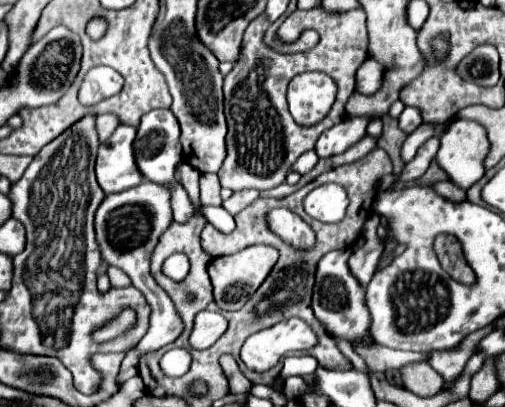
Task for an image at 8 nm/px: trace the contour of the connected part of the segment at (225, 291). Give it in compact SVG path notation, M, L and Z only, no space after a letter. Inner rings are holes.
M252 246L252 248L244 248L236 254L210 260L208 274L212 278L214 298L216 298L216 304L220 306L220 310L240 310L252 298L252 294L260 288L260 284L266 280L266 276L272 272L276 262L278 262L278 250L272 246Z

